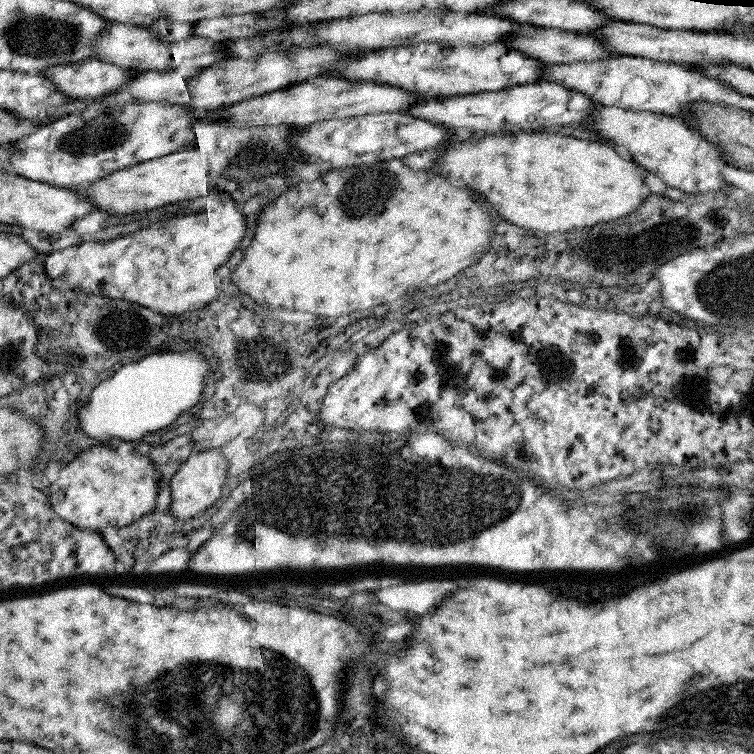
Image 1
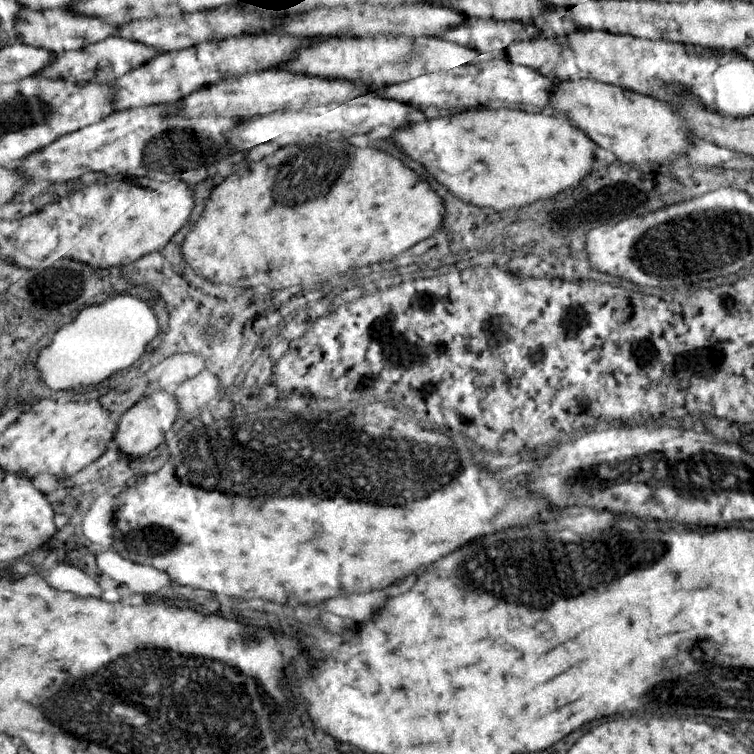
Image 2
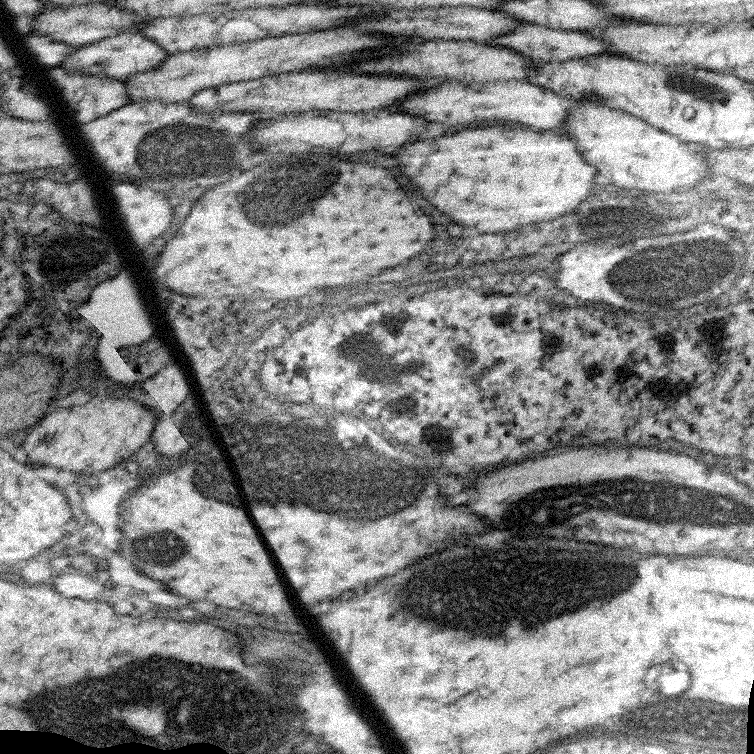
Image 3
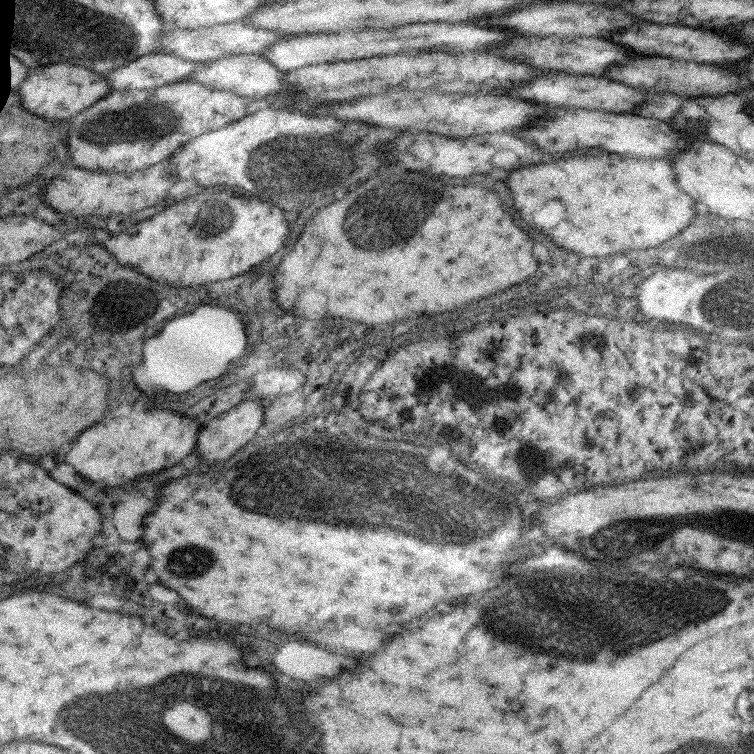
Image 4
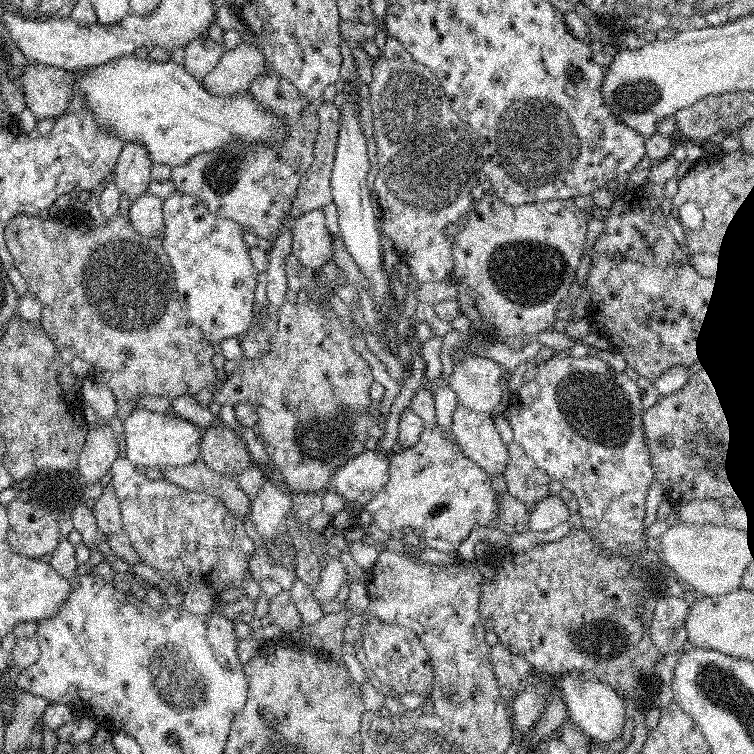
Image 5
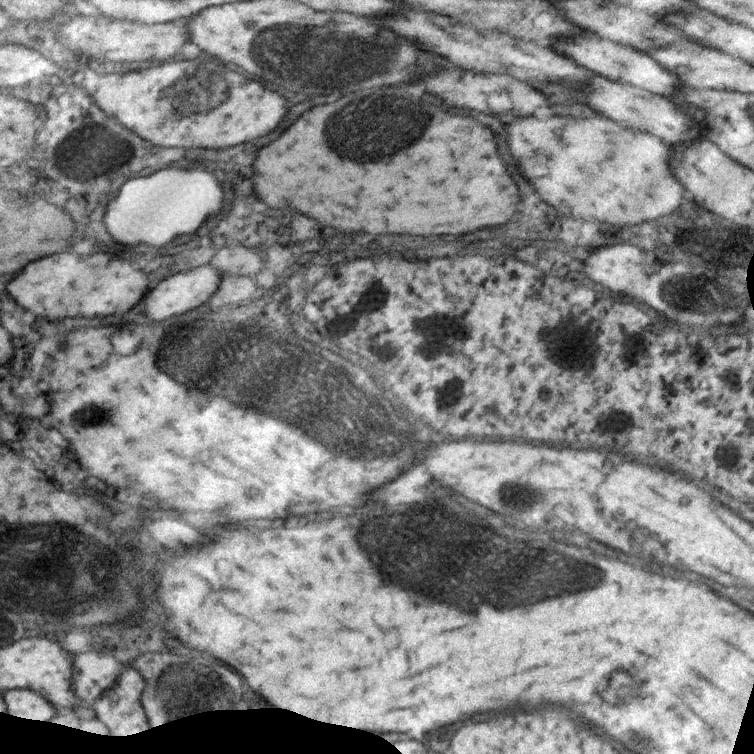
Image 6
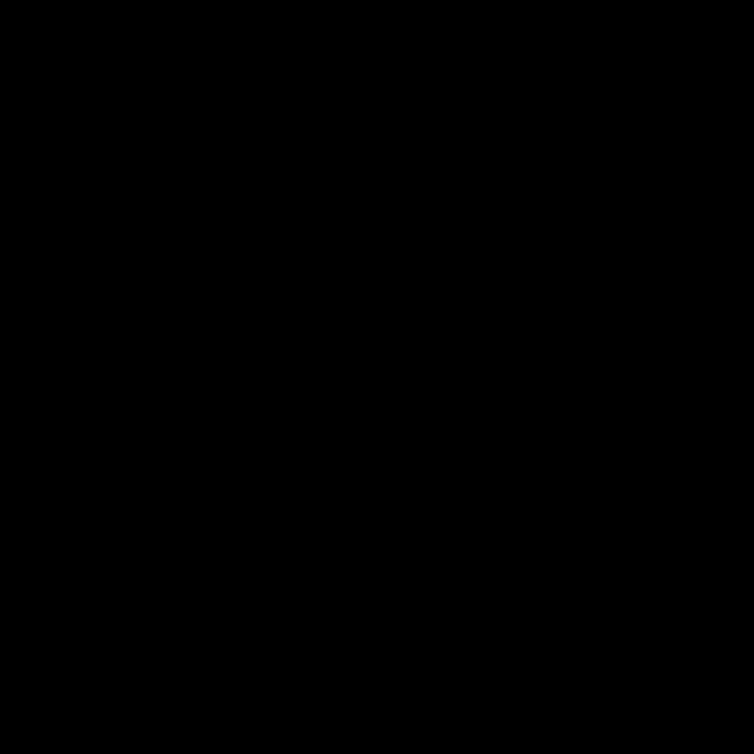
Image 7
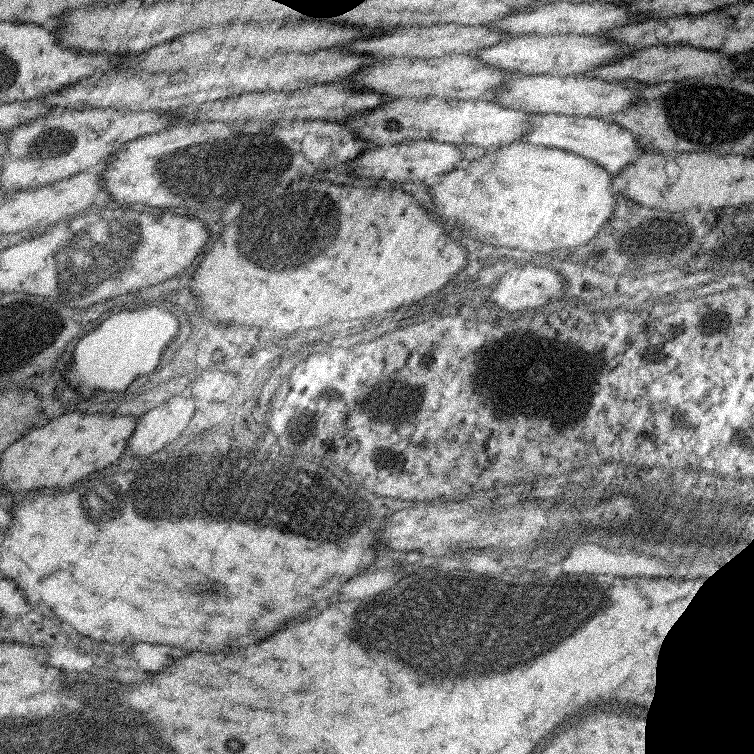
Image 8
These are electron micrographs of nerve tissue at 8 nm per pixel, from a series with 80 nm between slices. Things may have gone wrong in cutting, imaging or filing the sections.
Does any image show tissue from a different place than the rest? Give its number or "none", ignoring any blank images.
5

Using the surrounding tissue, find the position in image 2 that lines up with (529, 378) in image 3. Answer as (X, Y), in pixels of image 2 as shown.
(554, 355)

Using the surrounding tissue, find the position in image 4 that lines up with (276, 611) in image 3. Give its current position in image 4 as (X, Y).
(314, 628)

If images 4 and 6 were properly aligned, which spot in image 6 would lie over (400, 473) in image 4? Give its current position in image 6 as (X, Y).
(325, 380)

